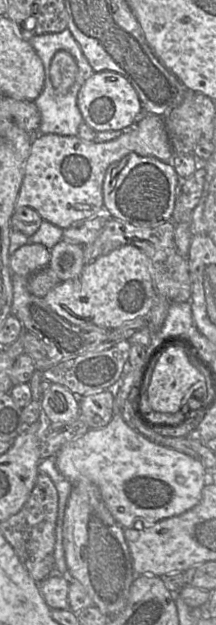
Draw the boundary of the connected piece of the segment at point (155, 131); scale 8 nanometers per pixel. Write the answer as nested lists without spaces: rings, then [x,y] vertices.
[[[140,114],[135,124],[123,131],[119,138],[104,143],[56,134],[40,134],[33,138],[16,206],[30,207],[43,220],[65,230],[78,221],[105,212],[103,180],[111,164],[130,153],[172,163],[174,152],[162,117]]]

